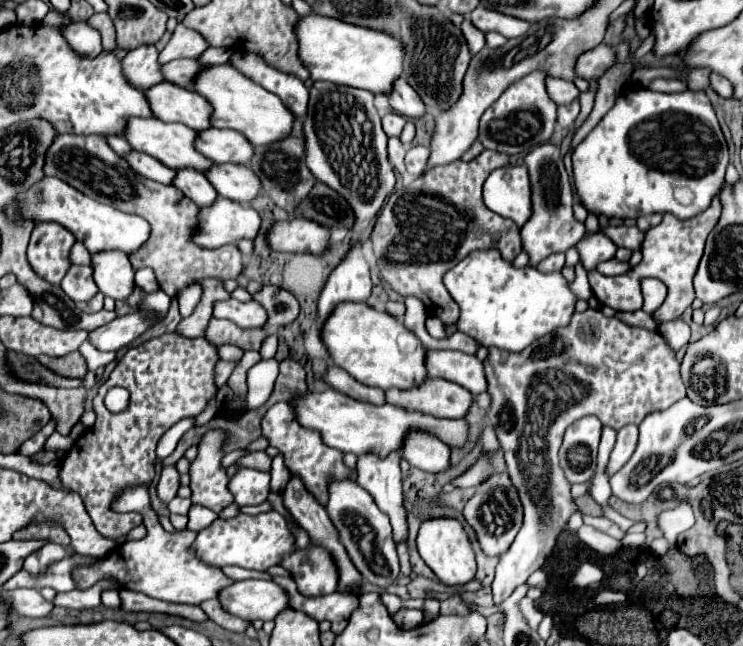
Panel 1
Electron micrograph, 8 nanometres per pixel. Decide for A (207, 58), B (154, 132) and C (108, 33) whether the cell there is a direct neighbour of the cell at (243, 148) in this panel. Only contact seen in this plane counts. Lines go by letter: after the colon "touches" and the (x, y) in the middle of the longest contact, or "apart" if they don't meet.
A: apart
B: touches (201, 152)
C: apart

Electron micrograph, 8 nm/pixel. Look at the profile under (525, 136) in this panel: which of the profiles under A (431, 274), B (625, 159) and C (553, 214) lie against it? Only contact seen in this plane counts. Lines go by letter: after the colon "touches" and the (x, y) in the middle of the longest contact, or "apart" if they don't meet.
A: touches (498, 151)
B: apart
C: touches (539, 144)

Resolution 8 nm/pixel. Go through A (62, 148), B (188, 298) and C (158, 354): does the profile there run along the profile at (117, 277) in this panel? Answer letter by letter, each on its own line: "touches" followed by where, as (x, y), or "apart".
A: touches (130, 262)
B: apart
C: apart

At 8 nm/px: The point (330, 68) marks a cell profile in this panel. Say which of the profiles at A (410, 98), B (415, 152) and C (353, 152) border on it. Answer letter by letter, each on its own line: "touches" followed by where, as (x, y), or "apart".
A: touches (392, 87)
B: apart
C: touches (347, 86)

